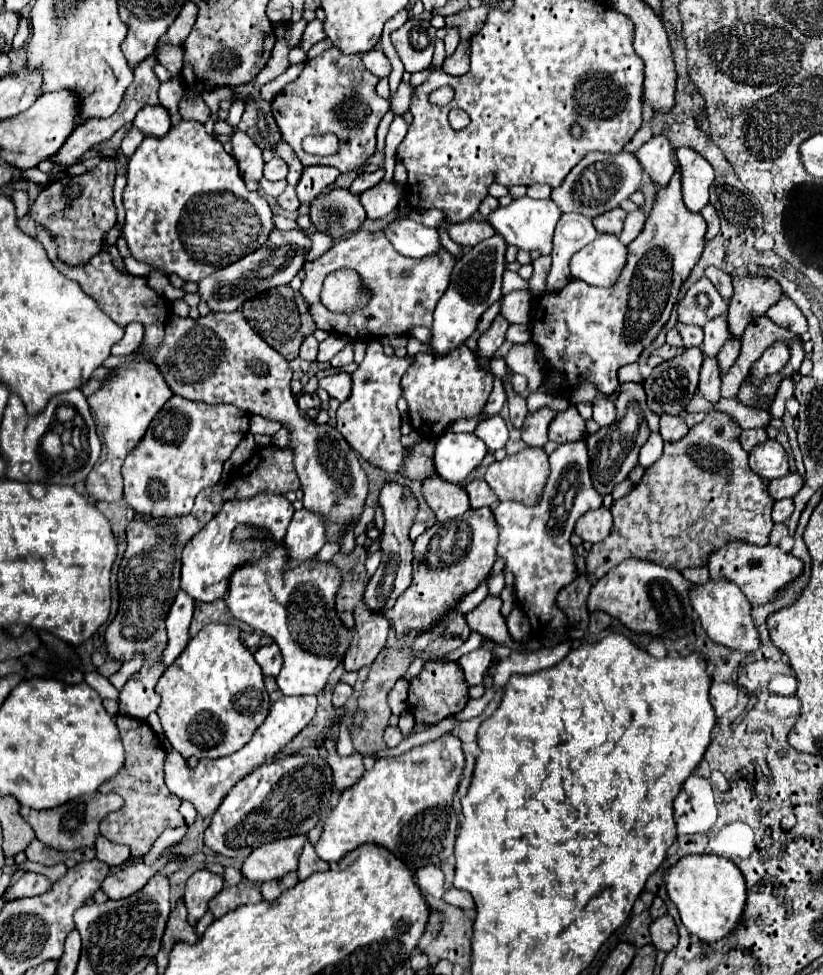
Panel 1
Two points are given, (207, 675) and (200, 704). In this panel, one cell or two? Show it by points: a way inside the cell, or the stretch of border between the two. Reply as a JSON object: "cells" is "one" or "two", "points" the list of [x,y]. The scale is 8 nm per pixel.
{"cells":"one","points":[[204,689]]}

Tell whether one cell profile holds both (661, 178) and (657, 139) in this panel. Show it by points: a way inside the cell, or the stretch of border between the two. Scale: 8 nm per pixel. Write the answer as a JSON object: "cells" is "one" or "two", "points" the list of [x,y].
{"cells":"one","points":[[658,176]]}

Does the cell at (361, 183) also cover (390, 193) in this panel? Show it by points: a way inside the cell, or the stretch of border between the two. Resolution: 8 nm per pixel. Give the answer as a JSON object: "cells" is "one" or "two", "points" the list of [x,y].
{"cells":"two","points":[[359,195],[363,194],[364,192],[367,192],[370,188],[373,188],[374,186],[376,186],[376,184],[379,184],[382,180],[385,180]]}

